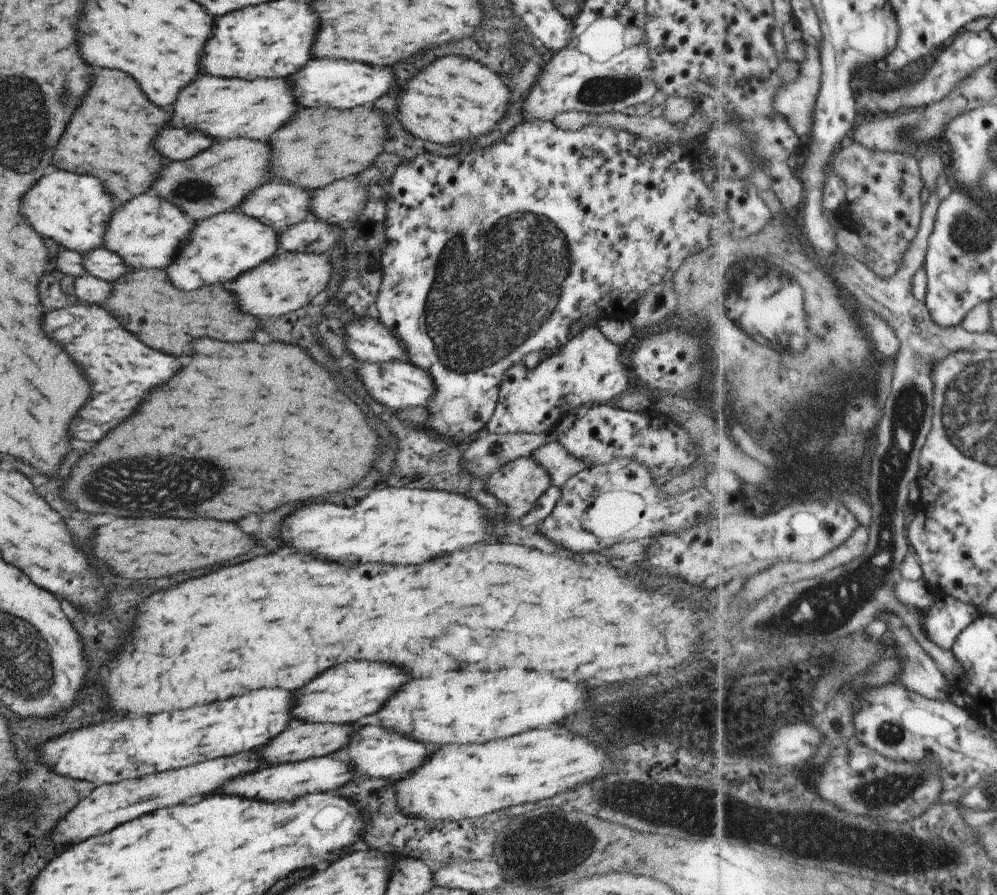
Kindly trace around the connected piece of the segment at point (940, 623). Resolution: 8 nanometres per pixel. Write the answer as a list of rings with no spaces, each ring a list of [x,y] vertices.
[[[939,592],[930,611],[925,614],[924,628],[937,646],[951,651],[959,635],[981,616],[981,608]]]

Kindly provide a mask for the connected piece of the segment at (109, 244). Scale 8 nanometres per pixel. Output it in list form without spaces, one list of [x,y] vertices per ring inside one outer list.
[[[139,194],[113,209],[102,234],[102,246],[110,253],[116,254],[129,270],[164,270],[184,245],[193,225],[174,204],[157,195]]]

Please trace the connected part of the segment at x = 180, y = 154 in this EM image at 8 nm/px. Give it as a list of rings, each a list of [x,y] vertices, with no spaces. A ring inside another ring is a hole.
[[[163,128],[157,132],[153,138],[153,148],[169,158],[169,160],[183,160],[193,156],[195,152],[201,152],[207,148],[211,142],[205,138],[201,132],[191,132],[191,130],[179,130],[179,128]]]

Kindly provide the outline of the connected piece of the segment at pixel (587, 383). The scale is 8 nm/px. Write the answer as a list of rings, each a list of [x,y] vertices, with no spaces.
[[[589,325],[553,353],[541,357],[532,370],[526,369],[523,362],[508,366],[498,382],[495,410],[484,424],[484,429],[488,433],[535,433],[536,435],[551,433],[558,426],[561,418],[569,414],[576,406],[587,407],[594,403],[606,403],[611,398],[620,395],[630,384],[629,375],[629,367],[619,362],[617,345],[605,339],[596,325]]]

